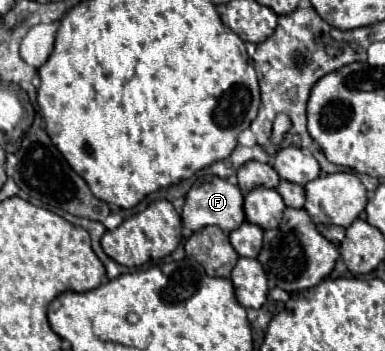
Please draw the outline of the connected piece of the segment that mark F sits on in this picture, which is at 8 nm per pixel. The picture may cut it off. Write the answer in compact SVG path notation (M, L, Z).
M213 176L211 182L193 186L187 192L185 206L181 210L181 220L183 220L183 226L189 228L189 230L193 230L193 232L195 230L201 230L203 226L209 226L209 224L215 224L221 230L231 232L231 230L235 230L237 226L241 226L245 222L245 214L243 214L243 194L241 194L241 190L237 186L229 184L227 180Z

